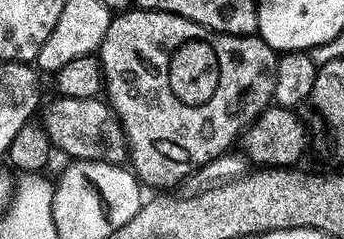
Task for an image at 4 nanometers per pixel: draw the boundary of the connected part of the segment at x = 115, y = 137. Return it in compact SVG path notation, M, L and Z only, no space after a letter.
M58 98L41 122L51 138L54 150L63 152L68 160L116 165L128 162L127 134L123 131L123 122L111 108L110 102L102 98Z

